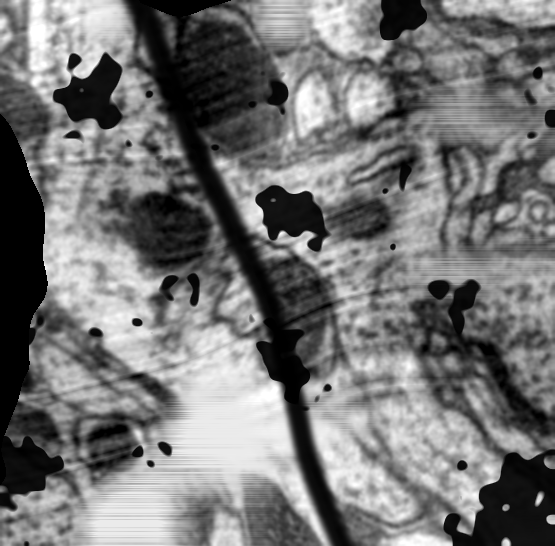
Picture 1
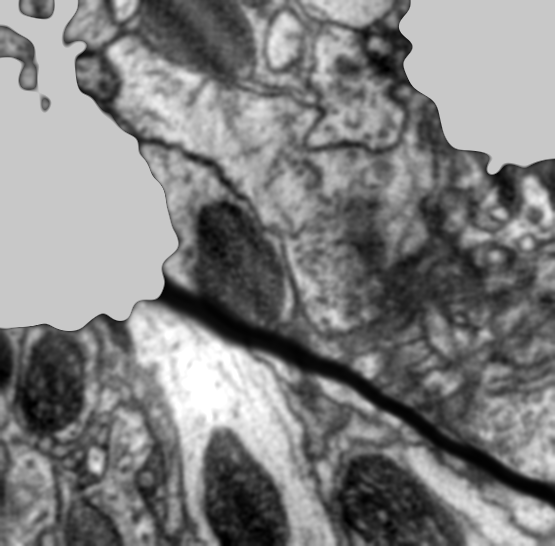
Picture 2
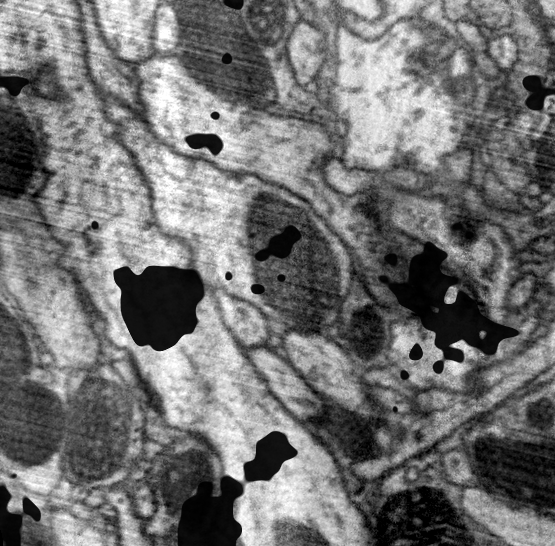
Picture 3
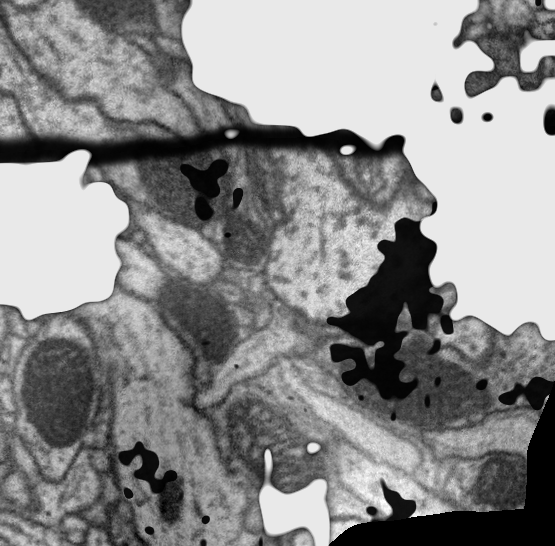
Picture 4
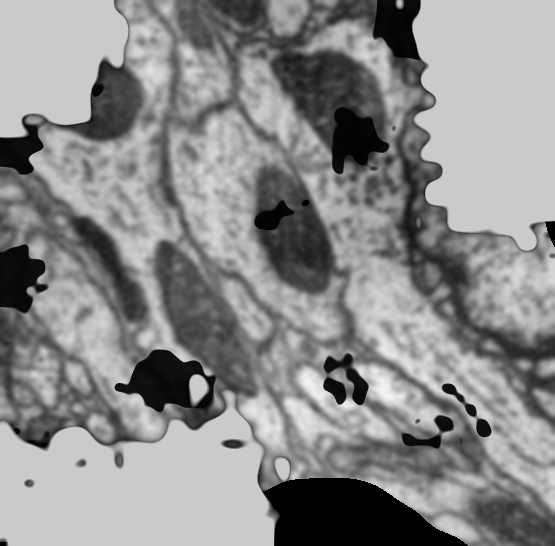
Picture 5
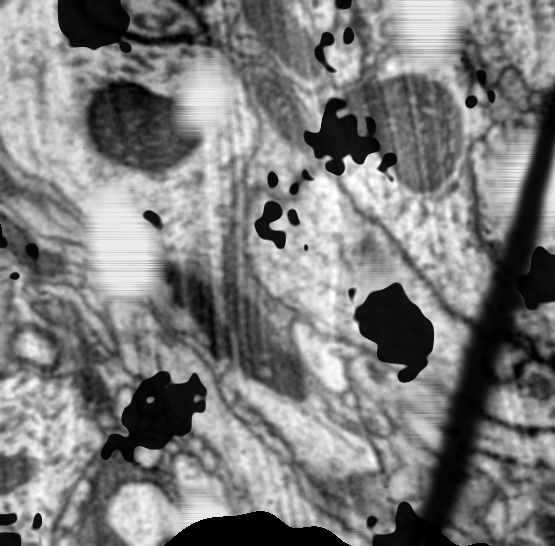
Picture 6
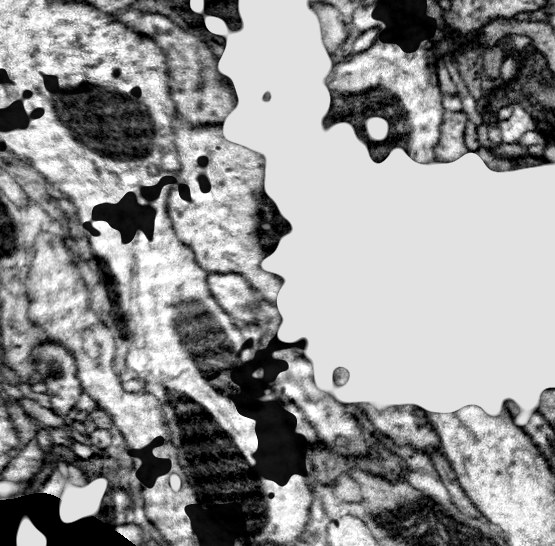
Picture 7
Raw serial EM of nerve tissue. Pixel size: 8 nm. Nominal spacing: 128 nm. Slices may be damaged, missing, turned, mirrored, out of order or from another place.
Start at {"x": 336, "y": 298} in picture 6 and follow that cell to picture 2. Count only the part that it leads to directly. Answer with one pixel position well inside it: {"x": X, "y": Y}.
{"x": 186, "y": 236}

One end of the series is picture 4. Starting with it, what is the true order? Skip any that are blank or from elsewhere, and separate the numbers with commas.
4, 3, 2, 1, 7, 5, 6

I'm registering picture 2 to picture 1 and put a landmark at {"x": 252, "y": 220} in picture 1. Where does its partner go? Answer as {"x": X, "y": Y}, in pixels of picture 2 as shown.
{"x": 218, "y": 155}

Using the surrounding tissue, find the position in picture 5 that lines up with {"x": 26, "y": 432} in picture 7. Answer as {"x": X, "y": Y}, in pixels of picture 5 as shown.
{"x": 12, "y": 412}

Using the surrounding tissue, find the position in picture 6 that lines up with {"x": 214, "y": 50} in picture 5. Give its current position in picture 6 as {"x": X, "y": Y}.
{"x": 281, "y": 99}

